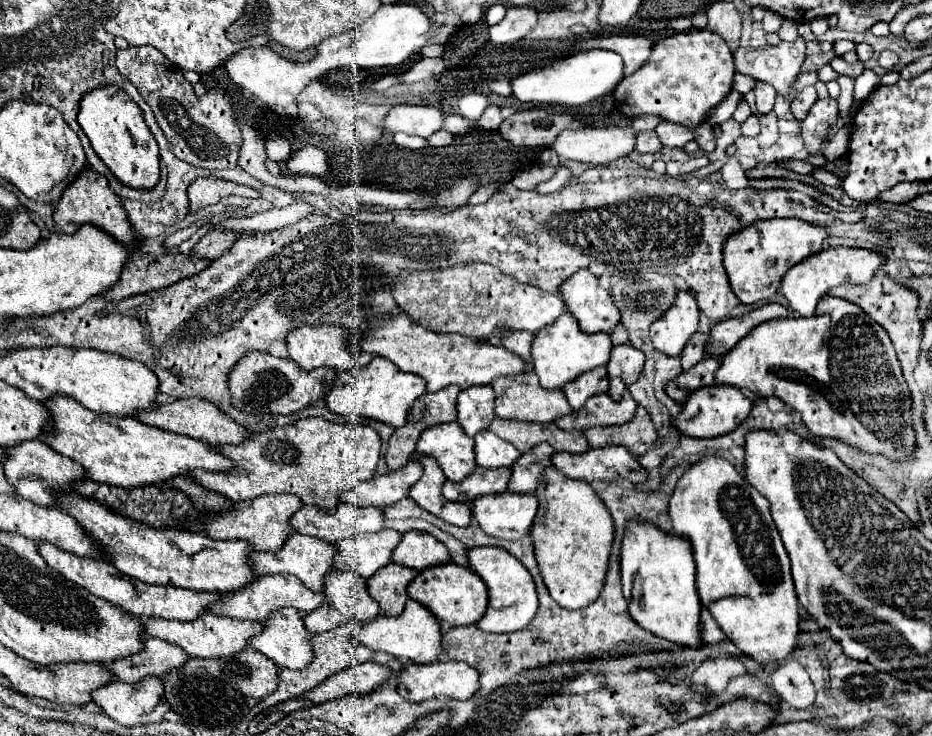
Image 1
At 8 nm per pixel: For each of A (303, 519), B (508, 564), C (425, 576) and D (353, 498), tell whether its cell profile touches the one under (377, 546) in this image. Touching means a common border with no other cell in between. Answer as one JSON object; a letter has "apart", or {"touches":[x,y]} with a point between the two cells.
{"A":{"touches":[368,532]},"B":"apart","C":"apart","D":"apart"}

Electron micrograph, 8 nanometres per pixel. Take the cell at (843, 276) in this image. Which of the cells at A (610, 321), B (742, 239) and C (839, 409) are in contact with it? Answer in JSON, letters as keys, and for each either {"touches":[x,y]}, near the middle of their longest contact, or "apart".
{"A":"apart","B":{"touches":[794,265]},"C":{"touches":[814,310]}}

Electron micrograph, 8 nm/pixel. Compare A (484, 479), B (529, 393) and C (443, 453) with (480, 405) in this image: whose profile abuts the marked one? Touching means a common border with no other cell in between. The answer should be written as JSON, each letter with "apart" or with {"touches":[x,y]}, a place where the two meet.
{"A":"apart","B":{"touches":[494,400]},"C":{"touches":[464,429]}}

